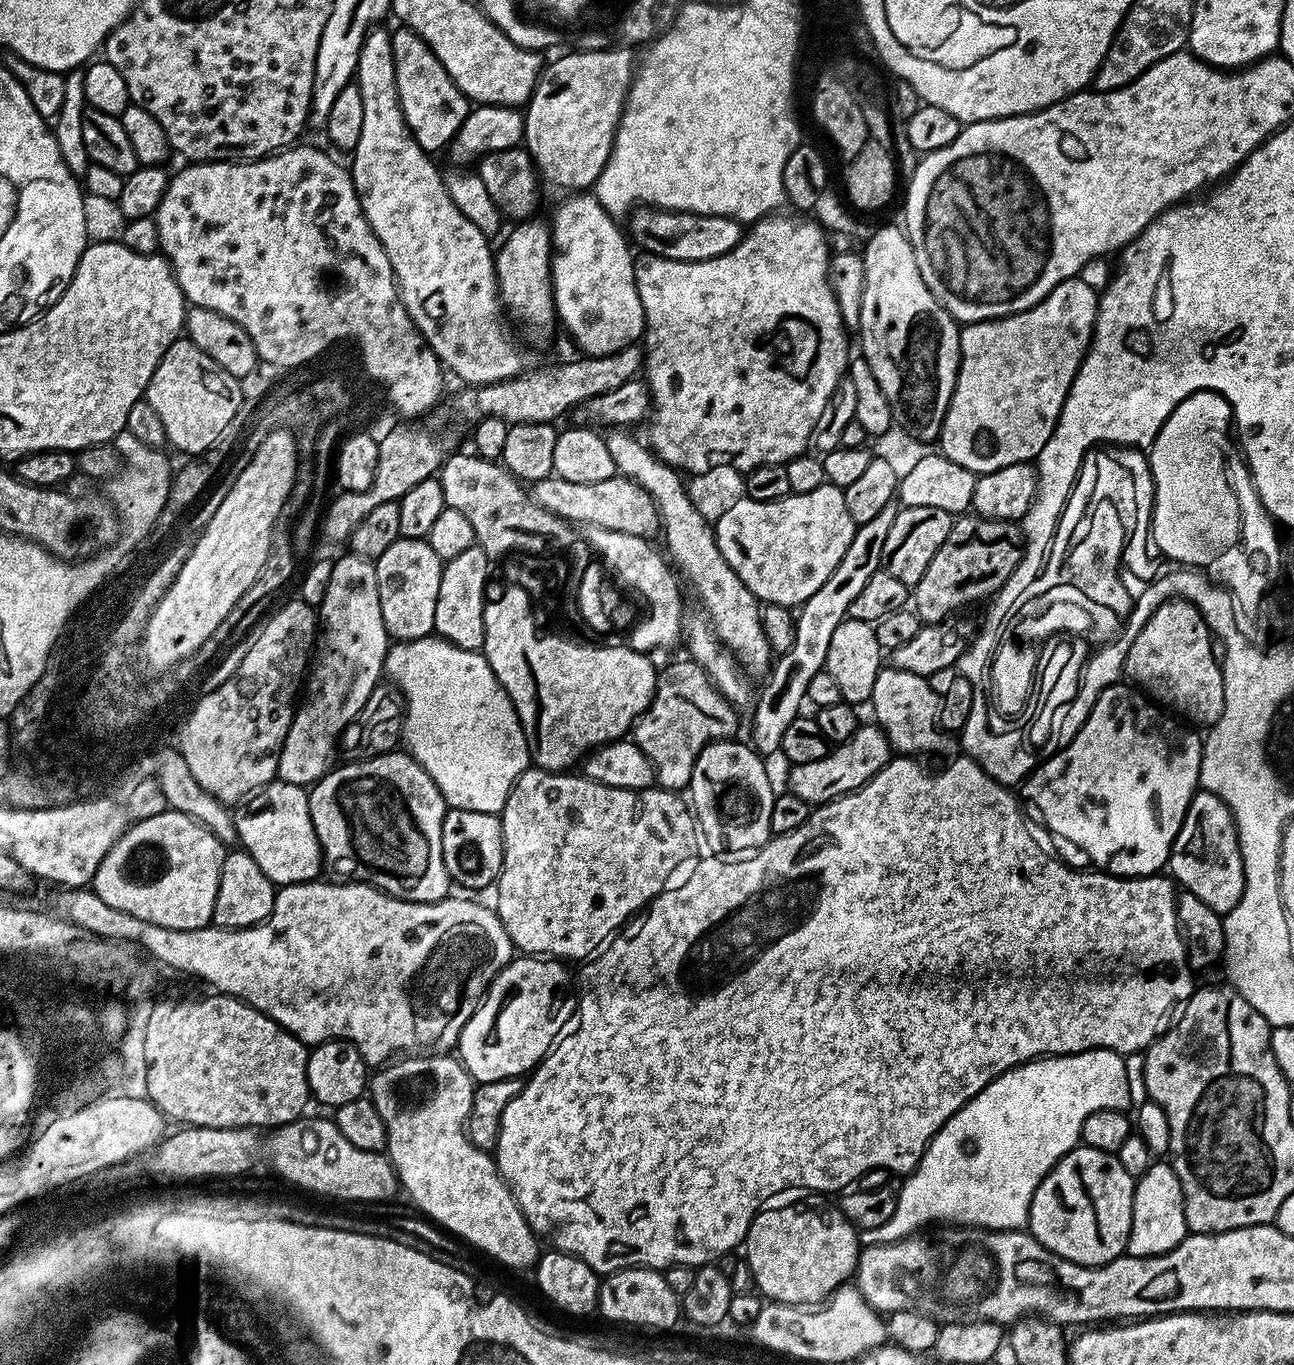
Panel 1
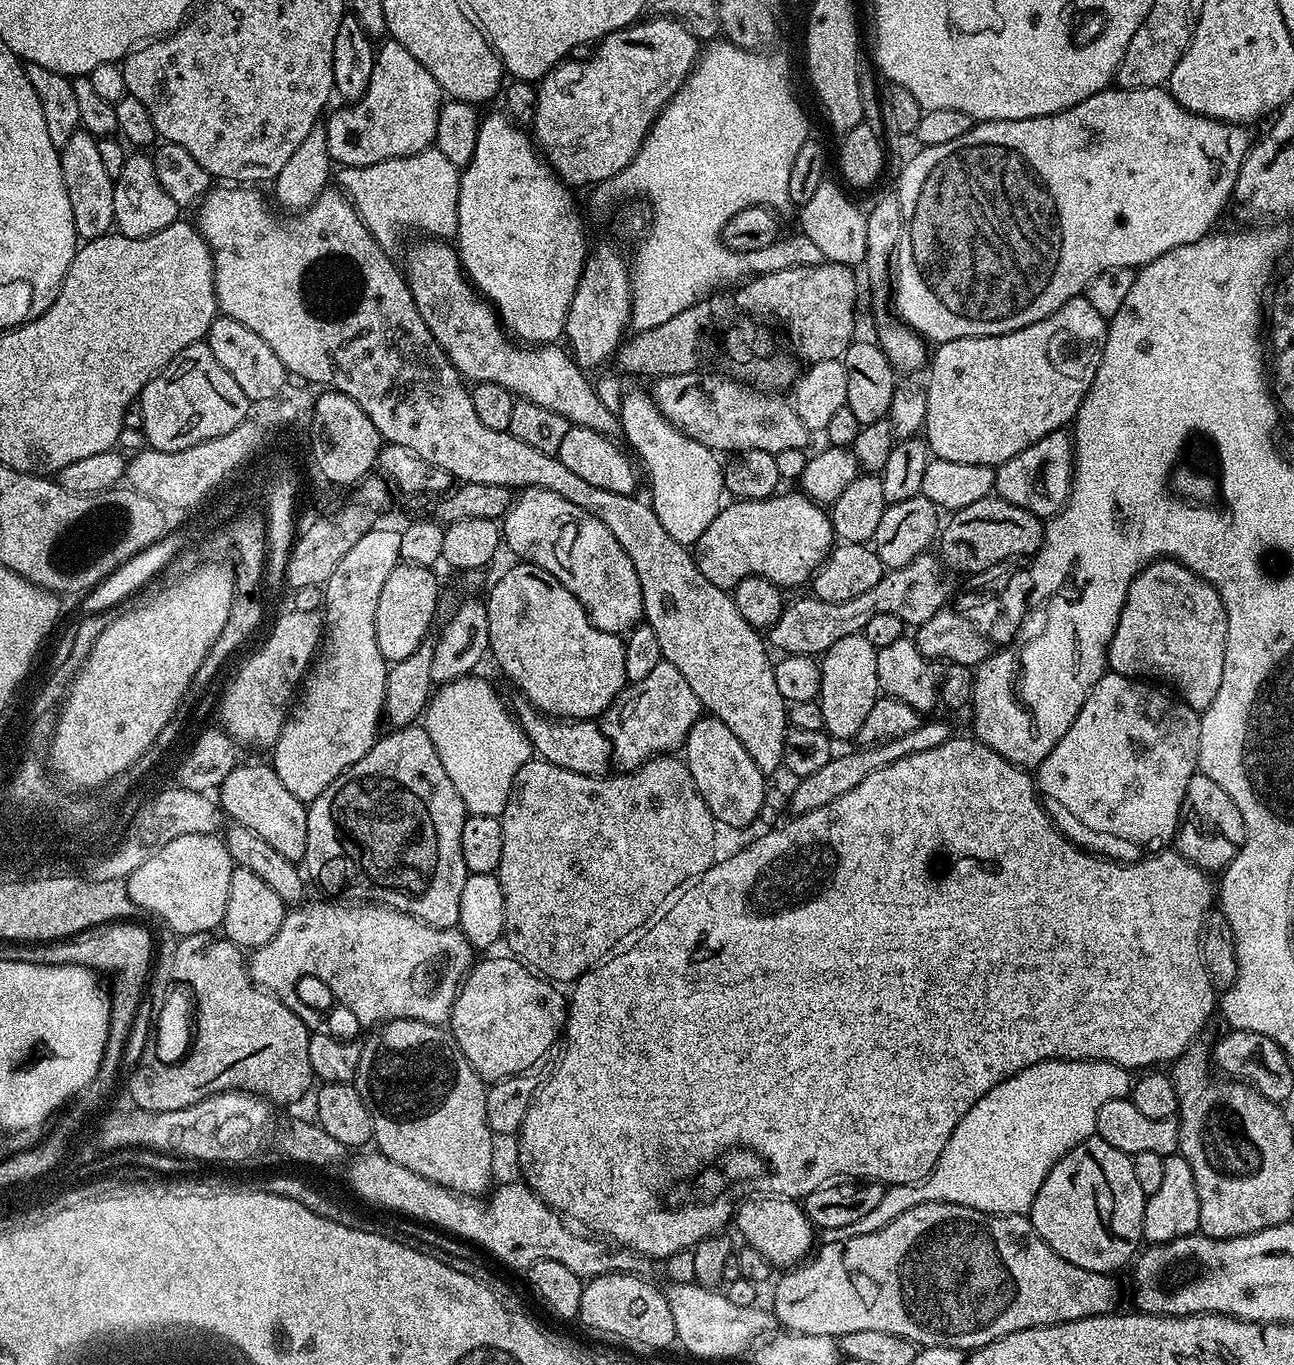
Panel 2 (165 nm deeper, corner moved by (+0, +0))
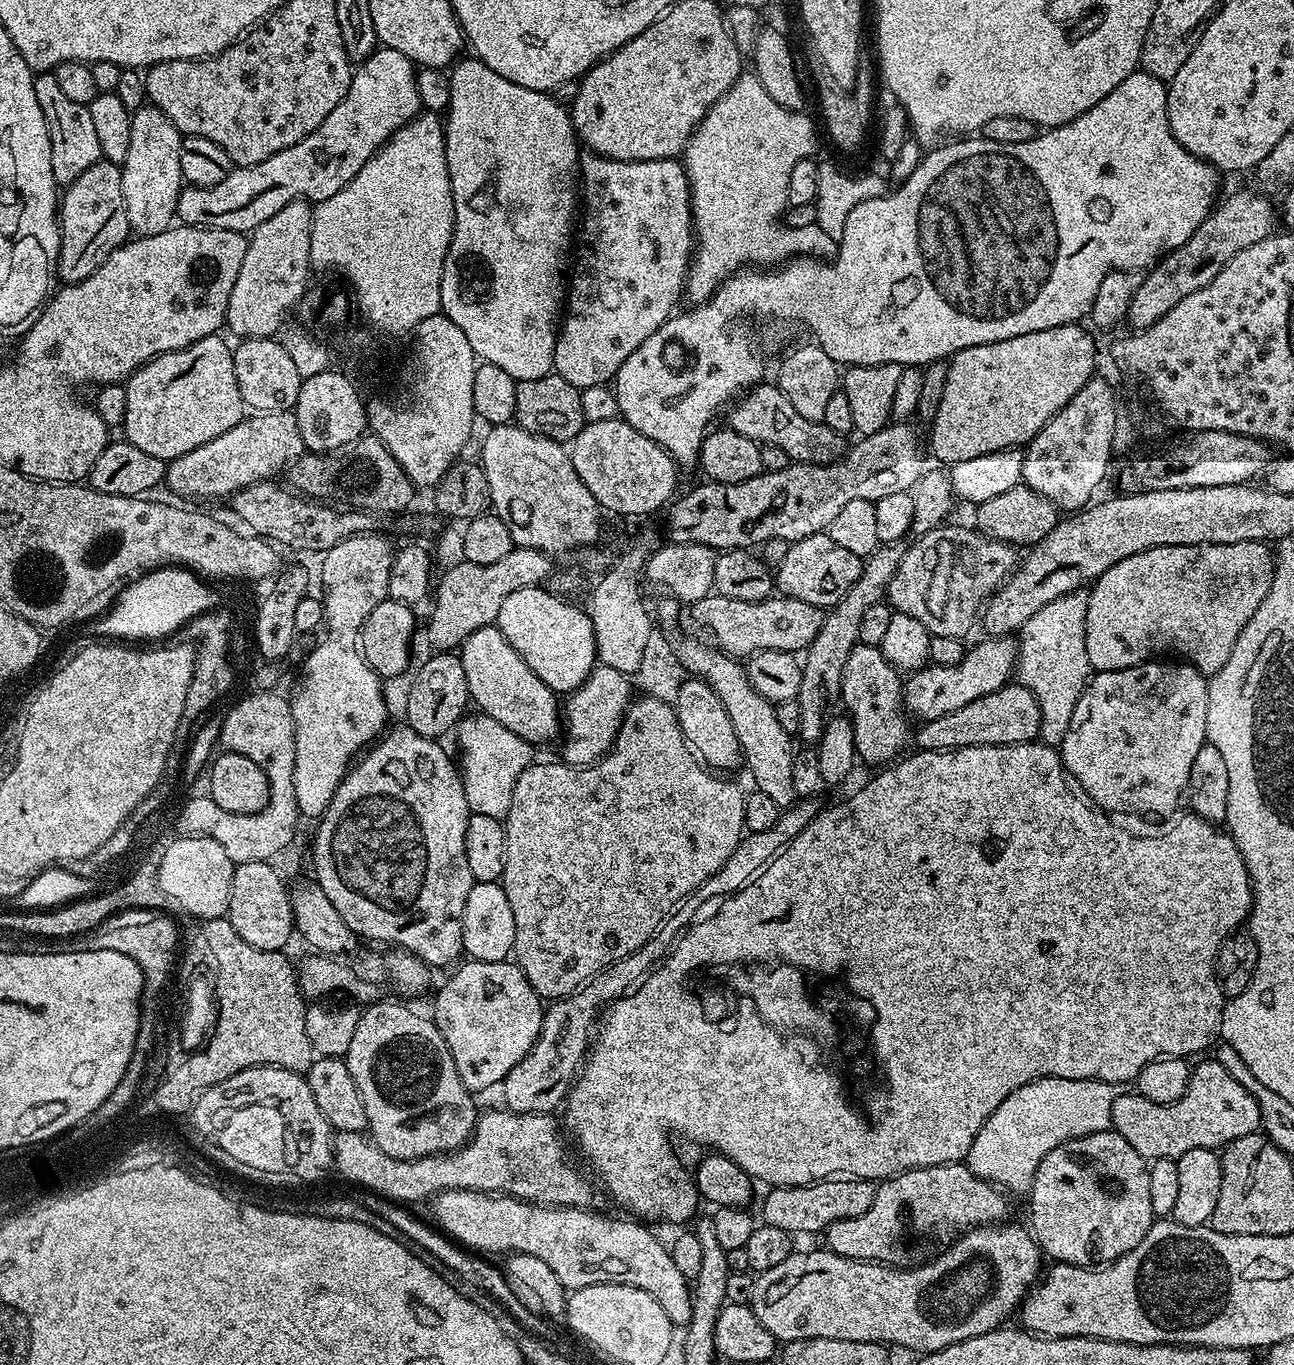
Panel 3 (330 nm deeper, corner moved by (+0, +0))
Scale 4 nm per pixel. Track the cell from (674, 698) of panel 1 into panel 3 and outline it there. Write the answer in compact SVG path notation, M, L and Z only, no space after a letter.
M597 663L582 686L567 693L562 704L562 741L559 759L570 768L587 768L607 754L616 741L620 724L634 699L627 675L610 666Z

